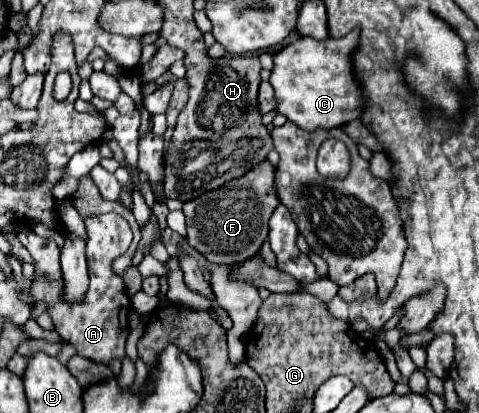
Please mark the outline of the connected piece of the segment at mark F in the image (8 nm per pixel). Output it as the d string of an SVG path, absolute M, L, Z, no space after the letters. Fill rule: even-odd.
M266 160L254 170L246 172L242 178L234 178L220 186L218 190L206 192L196 200L184 204L186 224L188 224L188 244L198 250L208 262L216 264L242 264L244 260L258 254L262 242L268 236L270 214L280 204L274 190L274 166Z

